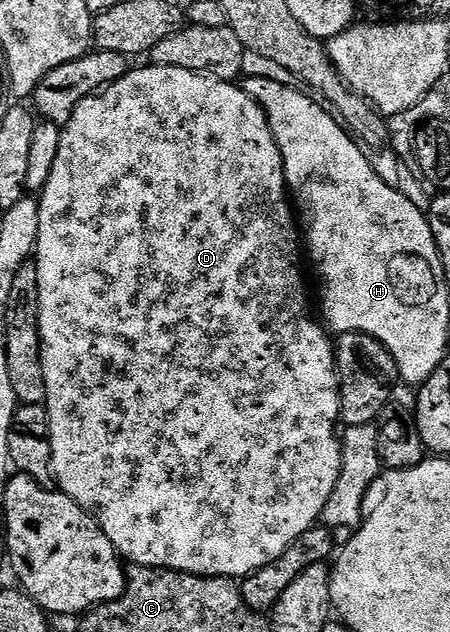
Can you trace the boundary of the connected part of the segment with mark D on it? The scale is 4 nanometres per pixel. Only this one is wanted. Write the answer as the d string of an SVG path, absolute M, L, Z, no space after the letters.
M147 65L147 66L148 66L148 67L138 67L138 68L136 68L136 69L135 69L135 71L134 71L134 68L133 68L133 69L130 69L130 70L127 70L127 73L126 73L126 75L125 75L125 76L124 76L124 77L120 77L120 78L119 78L119 79L117 79L117 80L116 80L116 82L115 82L115 83L112 83L112 84L110 84L110 86L109 86L109 87L107 87L107 88L105 88L105 90L103 90L103 91L102 91L102 92L101 92L101 94L98 94L98 93L95 93L95 94L92 94L92 95L89 95L89 96L88 96L88 98L87 98L87 99L85 99L85 100L84 100L84 101L80 101L80 105L76 105L76 109L75 109L75 110L74 110L74 112L73 112L73 113L72 113L72 117L71 117L71 118L70 118L70 119L69 119L69 121L68 121L68 122L67 122L67 123L65 123L65 125L64 125L64 126L63 126L63 127L62 127L62 128L61 128L61 137L60 137L60 143L59 143L59 148L58 148L58 150L57 150L57 154L56 154L56 159L55 159L55 164L54 164L54 165L52 165L52 171L51 171L51 176L50 176L50 177L48 177L48 181L47 181L47 183L46 183L46 184L45 184L45 185L44 185L44 187L43 187L43 188L42 188L42 190L41 190L41 192L40 192L40 198L39 198L39 199L38 199L38 208L39 208L39 209L40 209L40 233L39 233L39 234L38 234L38 245L37 245L37 247L35 247L35 249L34 249L34 254L33 254L33 256L32 256L32 259L33 259L33 262L35 262L35 263L37 263L37 264L38 264L38 336L39 336L39 337L40 337L40 338L42 338L42 351L86 351L86 379L98 379L98 395L90 395L90 411L88 411L88 427L50 427L50 444L51 444L51 445L52 445L52 465L51 465L51 466L50 466L50 470L51 470L51 472L52 472L52 479L53 479L53 482L54 482L54 483L55 483L55 484L56 484L56 487L57 487L57 490L59 490L59 491L61 491L61 492L62 492L62 494L64 494L64 495L67 495L67 497L69 497L69 499L71 499L71 500L72 500L72 501L76 501L76 505L80 505L80 506L81 506L81 507L82 507L82 508L84 508L84 510L85 510L85 511L86 511L86 512L88 512L88 513L89 513L89 515L91 515L91 516L92 516L92 518L94 518L94 519L95 519L95 521L96 521L96 522L98 522L98 524L99 524L99 525L100 525L100 529L104 529L104 537L108 537L108 541L112 541L112 545L113 545L113 546L114 546L114 548L116 548L116 550L118 550L118 553L119 553L119 555L121 555L121 556L122 556L122 558L123 558L123 560L126 560L126 561L129 561L129 562L130 562L130 563L131 563L131 564L134 564L134 565L137 565L137 566L139 566L139 567L163 567L163 568L164 568L164 569L168 569L168 570L169 570L169 571L183 571L183 572L184 572L184 573L192 573L192 574L193 574L193 575L222 575L222 576L224 576L224 578L226 578L226 579L233 579L233 580L235 580L235 581L242 581L242 580L245 580L245 579L246 579L246 578L247 578L247 576L246 576L246 575L245 575L245 573L244 573L244 503L258 503L258 487L268 487L268 483L264 483L264 479L262 479L262 477L258 477L258 445L256 445L256 441L254 441L254 439L256 439L256 435L258 435L258 415L260 415L260 429L326 429L326 427L335 427L335 428L337 428L337 427L338 427L338 426L339 426L339 423L340 423L340 416L341 416L341 413L342 413L342 402L341 402L341 401L340 401L340 393L339 393L339 392L338 392L338 369L337 369L337 367L335 367L335 366L334 366L334 348L335 348L335 344L334 344L334 343L333 343L333 342L332 342L332 339L329 339L329 337L330 337L330 338L331 338L331 336L330 336L330 335L329 335L329 334L328 334L328 331L327 331L327 328L326 328L326 327L325 327L325 326L323 326L323 324L322 324L322 323L321 323L321 322L319 322L319 320L318 320L318 319L317 319L317 318L314 318L314 319L315 319L315 320L314 320L314 319L310 319L310 315L309 315L309 313L308 313L308 312L306 312L306 283L305 283L305 281L304 281L304 280L302 280L302 259L303 259L303 263L304 263L304 247L303 247L303 244L302 244L302 243L301 243L301 242L300 242L300 223L299 223L299 220L298 220L298 219L297 219L297 218L296 218L296 211L295 211L295 208L294 208L294 207L293 207L293 206L292 206L292 199L291 199L291 196L290 196L290 195L289 195L289 194L288 194L288 188L287 188L287 186L286 186L286 174L285 174L285 173L284 173L284 165L283 165L283 164L282 164L282 154L281 154L281 153L280 153L280 149L279 149L279 148L278 148L278 146L277 146L277 145L276 145L276 141L275 141L275 140L274 140L274 134L273 134L273 133L272 133L272 129L271 129L271 128L270 128L270 123L269 123L269 122L268 122L268 120L267 120L267 119L266 119L266 114L265 114L265 113L264 113L264 109L263 109L263 108L262 108L262 106L260 106L260 105L259 105L259 103L258 103L258 102L256 102L256 100L254 100L254 99L253 99L253 98L252 98L252 97L251 97L251 95L250 95L250 94L248 94L248 92L247 92L247 91L244 91L244 90L242 90L242 88L241 88L241 86L239 86L239 84L238 84L238 83L237 83L237 82L234 82L234 81L233 81L233 82L226 82L226 81L224 81L224 80L220 80L220 79L218 79L218 78L214 78L214 77L213 77L213 75L211 75L211 74L207 74L207 73L203 73L203 72L200 72L200 71L189 71L189 70L188 70L188 69L186 69L186 68L176 68L176 67L160 67L160 66L155 66L155 65Z

